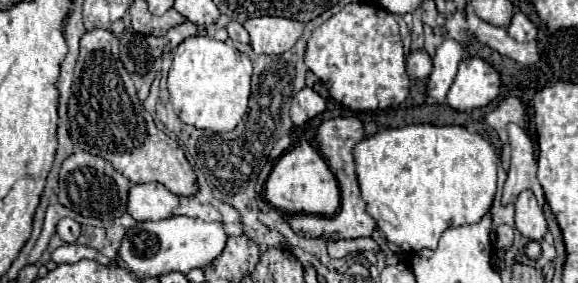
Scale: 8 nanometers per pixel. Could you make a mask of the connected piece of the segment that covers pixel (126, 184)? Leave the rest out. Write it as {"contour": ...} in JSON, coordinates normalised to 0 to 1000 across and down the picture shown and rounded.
{"contour":[[[133,534],[116,555],[102,604],[102,682],[106,724],[119,731],[130,753],[147,767],[164,767],[175,781],[196,781],[220,746],[220,696],[223,696],[227,640],[216,633],[189,569],[154,548],[147,534]]]}

